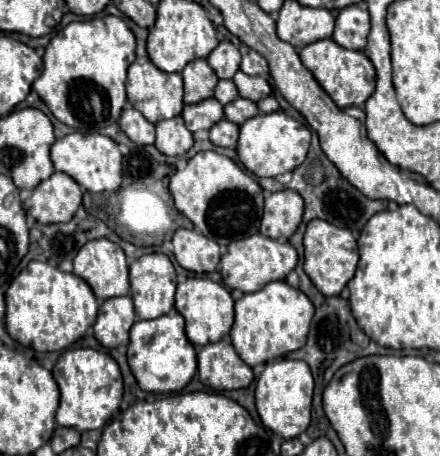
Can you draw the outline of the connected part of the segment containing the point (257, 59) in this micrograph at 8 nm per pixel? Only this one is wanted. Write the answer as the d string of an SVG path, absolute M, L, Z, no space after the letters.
M240 45L240 53L242 53L242 63L240 63L240 69L246 73L246 75L258 75L258 77L268 77L268 63L266 59L250 49L248 45Z

